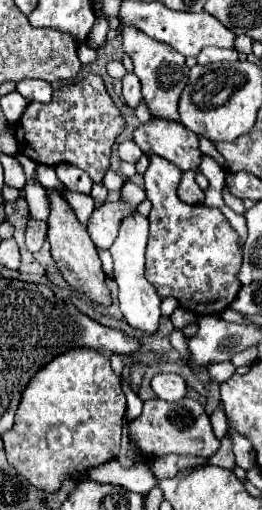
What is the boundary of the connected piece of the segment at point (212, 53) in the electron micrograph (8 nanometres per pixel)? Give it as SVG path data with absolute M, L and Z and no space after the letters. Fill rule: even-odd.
M204 48L198 54L198 64L208 64L208 62L234 62L238 60L236 50L224 50L224 48Z

